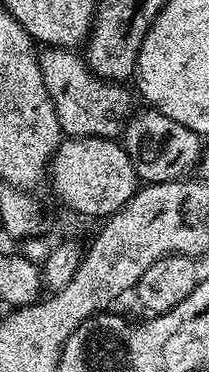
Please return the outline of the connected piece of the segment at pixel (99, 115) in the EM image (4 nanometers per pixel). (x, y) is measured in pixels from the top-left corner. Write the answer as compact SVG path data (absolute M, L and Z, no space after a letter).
M46 47L39 52L38 62L40 63L40 73L44 75L44 85L48 87L48 95L56 107L58 122L63 134L67 138L71 137L108 137L117 138L123 132L123 128L131 116L130 93L126 90L125 84L117 81L104 81L93 73L81 56L77 57L77 52L57 47Z

